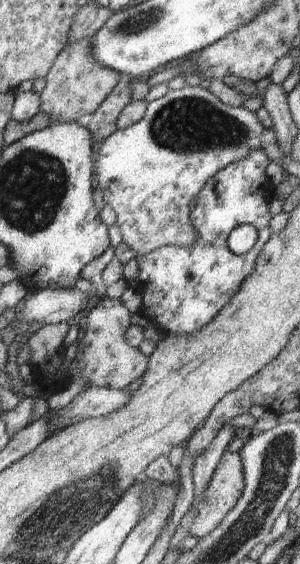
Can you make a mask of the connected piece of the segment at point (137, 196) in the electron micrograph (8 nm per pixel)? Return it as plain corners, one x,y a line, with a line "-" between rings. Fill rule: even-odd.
187,84
181,89
169,89
163,97
150,101
142,120
114,131
104,139
95,164
93,162
93,170
96,167
98,176
97,186
103,190
104,202
115,212
123,242
138,257
168,245
190,246
195,243
197,234
189,217
190,202
217,172
245,159
252,151
262,149
265,130
255,112
224,104
200,86

